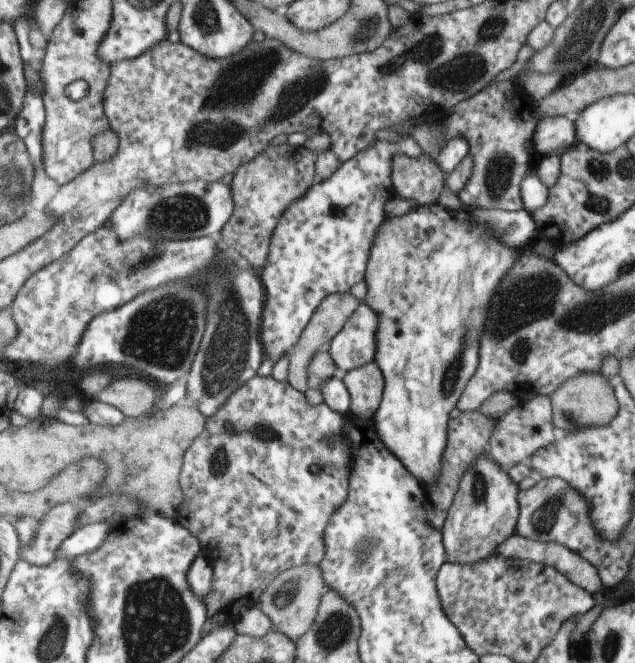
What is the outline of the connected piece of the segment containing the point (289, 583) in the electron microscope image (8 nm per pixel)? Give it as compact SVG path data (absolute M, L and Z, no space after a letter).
M299 565L288 568L267 586L256 606L270 617L274 630L295 642L296 638L313 626L321 595L327 591L318 565Z

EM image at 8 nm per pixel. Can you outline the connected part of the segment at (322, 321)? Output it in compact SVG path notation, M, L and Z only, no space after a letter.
M349 292L339 294L333 293L327 295L319 304L317 308L311 314L309 322L305 325L305 328L301 331L295 346L290 350L287 356L289 357L289 364L287 370L286 381L299 392L304 392L307 386L306 366L311 360L313 353L318 351L321 346L327 345L328 342L335 336L341 327L345 324L346 318L349 318L353 311L359 306L360 301L357 300Z

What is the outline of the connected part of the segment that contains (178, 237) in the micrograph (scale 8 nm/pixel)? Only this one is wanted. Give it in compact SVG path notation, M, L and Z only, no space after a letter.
M202 180L155 186L147 183L134 188L116 208L107 224L123 243L134 237L149 237L155 241L184 241L218 236L233 214L233 196L229 185Z

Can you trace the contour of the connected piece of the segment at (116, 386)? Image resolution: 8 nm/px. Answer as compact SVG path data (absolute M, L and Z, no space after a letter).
M131 376L113 380L98 397L105 404L121 410L125 417L140 417L142 413L149 413L155 398L157 396L149 382Z

